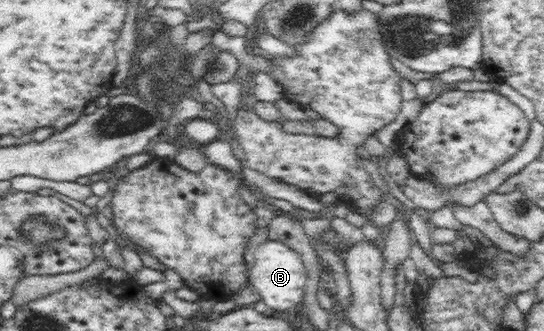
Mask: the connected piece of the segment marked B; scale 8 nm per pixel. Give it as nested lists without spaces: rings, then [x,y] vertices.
[[[267,240],[258,244],[254,264],[249,269],[248,279],[249,284],[256,289],[269,311],[286,311],[290,307],[298,307],[303,301],[305,290],[308,287],[307,269],[302,257],[284,242],[277,240]]]

